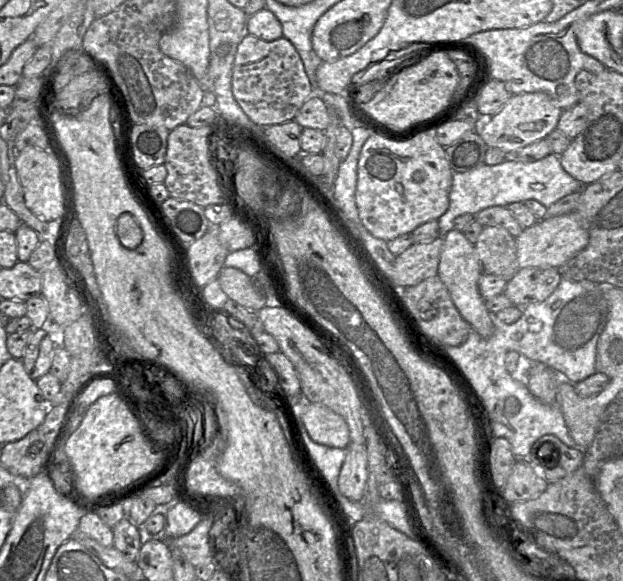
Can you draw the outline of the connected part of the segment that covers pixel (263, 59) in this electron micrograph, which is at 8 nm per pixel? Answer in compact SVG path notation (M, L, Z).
M248 34L238 45L232 69L232 93L248 118L259 127L294 120L304 102L314 94L303 62L286 38L264 41Z

